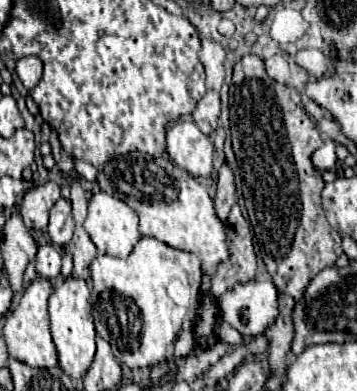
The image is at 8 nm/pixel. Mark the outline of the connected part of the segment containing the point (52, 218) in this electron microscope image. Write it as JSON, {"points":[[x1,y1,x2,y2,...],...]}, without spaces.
{"points":[[59,199,49,215,49,237,55,245,67,245,73,237,73,215,71,203,67,199]]}

